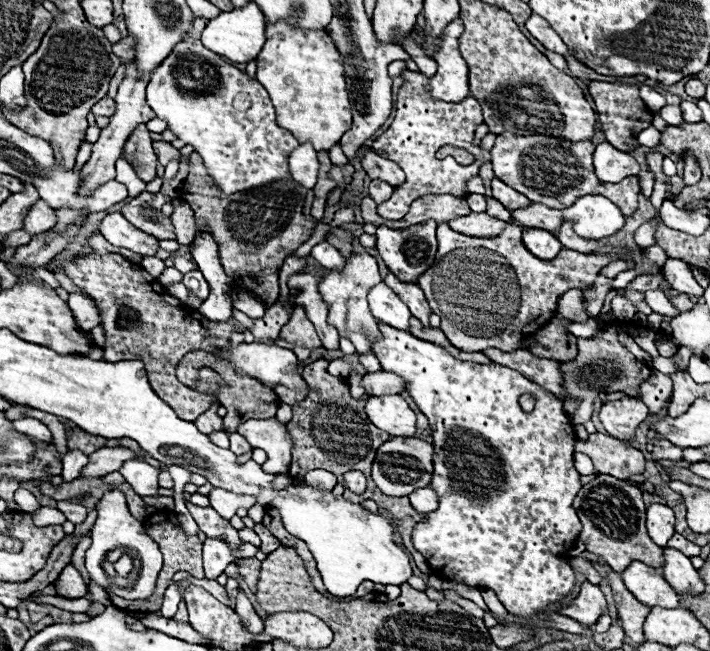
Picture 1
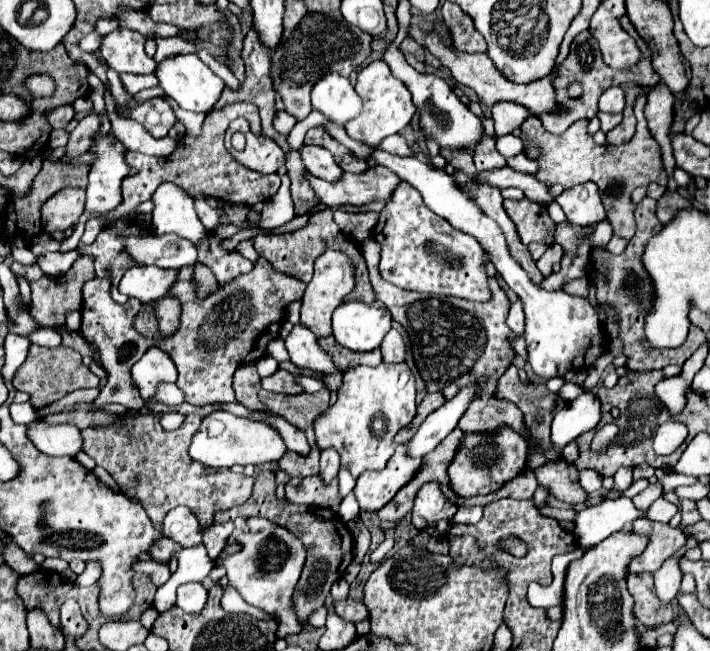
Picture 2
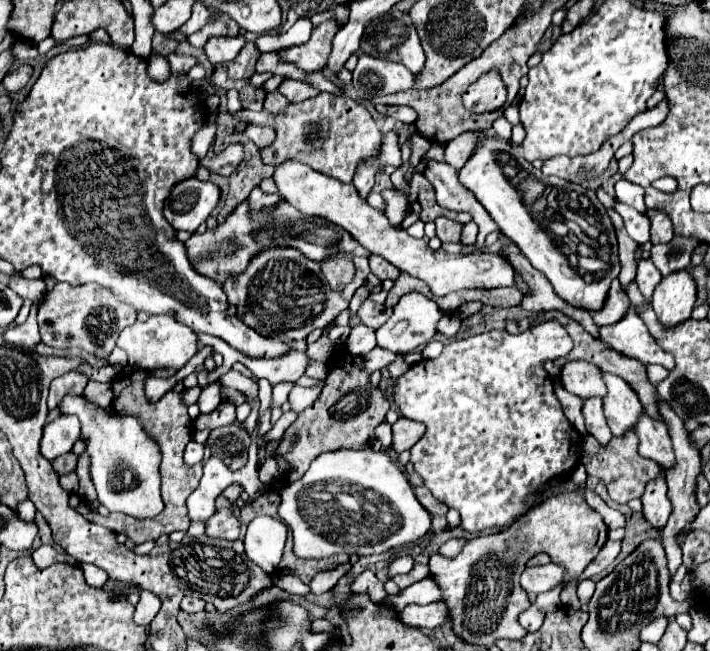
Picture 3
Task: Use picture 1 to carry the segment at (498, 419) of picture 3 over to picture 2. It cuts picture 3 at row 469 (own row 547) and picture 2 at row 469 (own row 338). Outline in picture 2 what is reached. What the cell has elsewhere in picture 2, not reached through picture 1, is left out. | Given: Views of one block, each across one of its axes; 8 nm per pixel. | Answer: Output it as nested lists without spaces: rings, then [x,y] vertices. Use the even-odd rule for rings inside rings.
[[[398,444],[384,470],[364,472],[356,482],[356,500],[362,510],[374,512],[384,508],[396,492],[406,486],[424,466],[424,458],[412,458],[406,444]]]

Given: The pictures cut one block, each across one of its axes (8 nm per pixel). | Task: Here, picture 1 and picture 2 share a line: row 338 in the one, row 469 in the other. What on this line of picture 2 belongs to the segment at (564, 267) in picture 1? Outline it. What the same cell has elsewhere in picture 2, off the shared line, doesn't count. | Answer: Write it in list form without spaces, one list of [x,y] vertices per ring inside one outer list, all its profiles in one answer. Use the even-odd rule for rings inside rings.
[[[508,428],[500,432],[500,436],[464,436],[456,458],[448,468],[450,488],[462,498],[496,492],[526,468],[526,454],[528,444],[524,438],[516,436],[516,432],[508,432]]]

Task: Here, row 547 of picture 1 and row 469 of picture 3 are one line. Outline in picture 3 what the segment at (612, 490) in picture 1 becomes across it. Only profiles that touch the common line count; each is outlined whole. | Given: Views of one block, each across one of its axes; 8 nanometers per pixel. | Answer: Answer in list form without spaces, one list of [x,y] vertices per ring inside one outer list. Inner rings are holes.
[[[624,432],[624,436],[612,436],[612,440],[606,446],[596,444],[596,438],[586,434],[580,462],[586,468],[588,476],[596,476],[604,482],[610,498],[618,504],[626,504],[632,498],[640,498],[644,494],[646,482],[656,478],[660,472],[660,466],[654,460],[642,458],[638,454],[638,438],[634,432]]]

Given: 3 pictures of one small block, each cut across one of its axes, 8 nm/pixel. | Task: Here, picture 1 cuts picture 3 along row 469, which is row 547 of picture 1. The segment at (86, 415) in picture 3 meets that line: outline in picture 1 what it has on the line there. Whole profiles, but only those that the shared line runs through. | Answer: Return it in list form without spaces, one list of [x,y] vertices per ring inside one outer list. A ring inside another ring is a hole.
[[[110,490],[106,492],[100,502],[96,504],[98,508],[98,518],[92,526],[92,546],[86,550],[86,558],[84,558],[84,568],[90,576],[90,580],[94,580],[100,588],[104,590],[112,590],[114,594],[122,596],[122,598],[128,598],[128,600],[138,600],[138,598],[148,598],[154,588],[156,588],[156,576],[158,576],[158,570],[162,568],[162,554],[158,550],[158,544],[146,534],[142,522],[138,522],[130,512],[128,512],[128,506],[126,506],[126,498],[120,490]],[[114,548],[130,548],[130,550],[136,550],[136,556],[140,560],[140,576],[136,580],[136,584],[132,588],[118,588],[114,586],[106,572],[102,570],[102,562],[104,558],[108,556],[110,550]]]

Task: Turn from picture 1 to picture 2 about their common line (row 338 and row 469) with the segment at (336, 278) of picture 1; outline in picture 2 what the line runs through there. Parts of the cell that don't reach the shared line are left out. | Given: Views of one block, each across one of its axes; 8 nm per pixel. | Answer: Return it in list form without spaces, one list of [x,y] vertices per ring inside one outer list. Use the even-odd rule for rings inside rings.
[[[386,364],[376,368],[354,366],[344,372],[344,384],[338,392],[334,406],[324,412],[316,424],[314,432],[320,450],[336,448],[340,452],[342,466],[346,466],[354,478],[366,470],[380,470],[392,456],[396,432],[410,424],[416,414],[416,382],[406,364]]]

